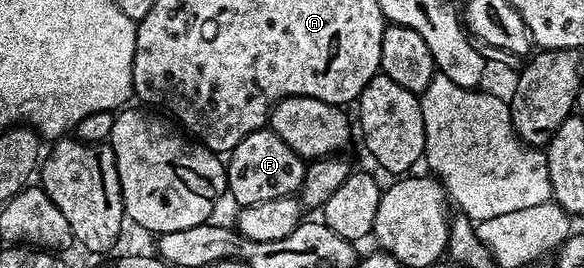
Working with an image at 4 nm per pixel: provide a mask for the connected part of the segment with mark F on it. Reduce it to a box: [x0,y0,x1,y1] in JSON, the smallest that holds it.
[225,127,307,207]

